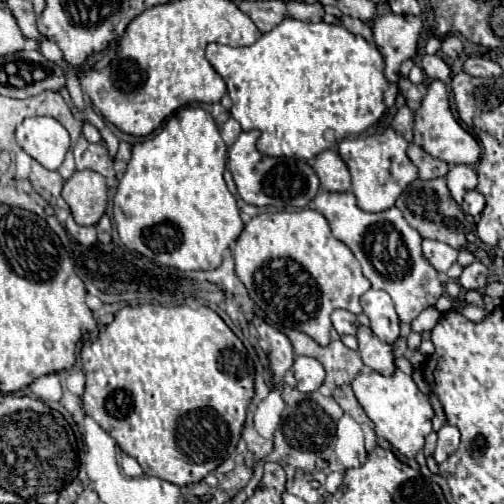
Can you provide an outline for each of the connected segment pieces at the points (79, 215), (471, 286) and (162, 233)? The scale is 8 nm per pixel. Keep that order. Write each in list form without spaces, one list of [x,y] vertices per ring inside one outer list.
[[[91,170],[75,172],[65,182],[61,196],[73,208],[73,218],[81,226],[97,224],[107,208],[105,178]]]
[[[473,262],[471,266],[463,268],[463,272],[459,276],[459,284],[465,290],[479,290],[479,292],[483,292],[485,286],[487,286],[487,278],[489,278],[487,266],[483,266],[481,262]]]
[[[187,106],[173,112],[157,134],[133,146],[133,156],[123,178],[119,180],[113,206],[121,242],[129,250],[143,254],[159,266],[177,268],[183,272],[219,268],[223,252],[243,232],[243,220],[239,216],[235,196],[227,190],[223,180],[225,158],[225,142],[209,112],[205,112],[201,106]]]

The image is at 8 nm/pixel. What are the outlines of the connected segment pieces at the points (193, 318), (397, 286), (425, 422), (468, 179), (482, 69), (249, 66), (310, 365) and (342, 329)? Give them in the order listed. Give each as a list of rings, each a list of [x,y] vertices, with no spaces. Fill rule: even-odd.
[[[143,304],[143,306],[125,306],[115,314],[115,320],[97,336],[95,342],[85,342],[81,348],[81,362],[83,372],[87,376],[85,394],[83,394],[83,408],[85,412],[119,444],[119,448],[137,458],[143,472],[147,476],[157,476],[177,486],[187,486],[193,482],[201,482],[209,472],[213,472],[229,454],[233,454],[241,430],[245,424],[245,412],[253,398],[253,362],[247,356],[245,346],[241,340],[231,332],[231,328],[207,306],[189,308],[189,306],[159,306],[159,304]]]
[[[321,192],[313,200],[313,208],[325,216],[331,234],[351,248],[371,286],[385,290],[391,296],[401,322],[411,322],[425,308],[435,306],[437,298],[443,294],[443,284],[437,278],[437,270],[423,258],[419,232],[407,224],[395,206],[369,214],[355,204],[355,196],[351,192]]]
[[[365,370],[353,380],[353,392],[363,406],[365,414],[375,424],[375,434],[385,438],[393,448],[397,448],[403,456],[415,458],[415,454],[423,448],[425,436],[431,432],[431,420],[435,416],[431,402],[425,394],[419,392],[413,378],[403,374],[401,370],[395,376],[381,376],[375,370]]]
[[[467,164],[451,166],[449,174],[445,178],[447,178],[447,186],[451,190],[451,196],[459,204],[463,202],[463,196],[477,186],[477,172],[473,166],[467,166]]]
[[[473,56],[473,58],[467,58],[463,70],[471,76],[481,76],[481,78],[495,78],[495,76],[501,76],[503,70],[497,62],[493,60],[487,60],[483,56]]]
[[[285,18],[253,46],[233,48],[225,44],[209,44],[205,54],[227,84],[227,92],[233,100],[231,116],[241,124],[241,128],[257,128],[261,132],[257,150],[265,156],[309,160],[323,150],[333,150],[347,136],[363,134],[385,112],[383,92],[389,88],[389,82],[383,74],[383,56],[363,36],[351,34],[339,24],[309,24]]]
[[[297,356],[293,364],[295,380],[297,380],[297,390],[311,394],[323,384],[323,366],[309,356]]]
[[[335,310],[331,314],[331,320],[333,320],[333,326],[335,326],[335,330],[339,334],[351,334],[351,336],[355,336],[355,332],[359,328],[357,316],[351,314],[351,312],[347,312],[347,310]]]

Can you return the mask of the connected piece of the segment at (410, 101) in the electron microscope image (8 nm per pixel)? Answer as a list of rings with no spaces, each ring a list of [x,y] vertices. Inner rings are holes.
[[[401,78],[401,80],[399,80],[399,90],[401,90],[401,94],[405,96],[407,106],[415,112],[415,110],[419,108],[419,104],[421,104],[423,96],[425,96],[425,86],[423,86],[423,84],[417,86],[417,84],[409,82],[407,78]]]

